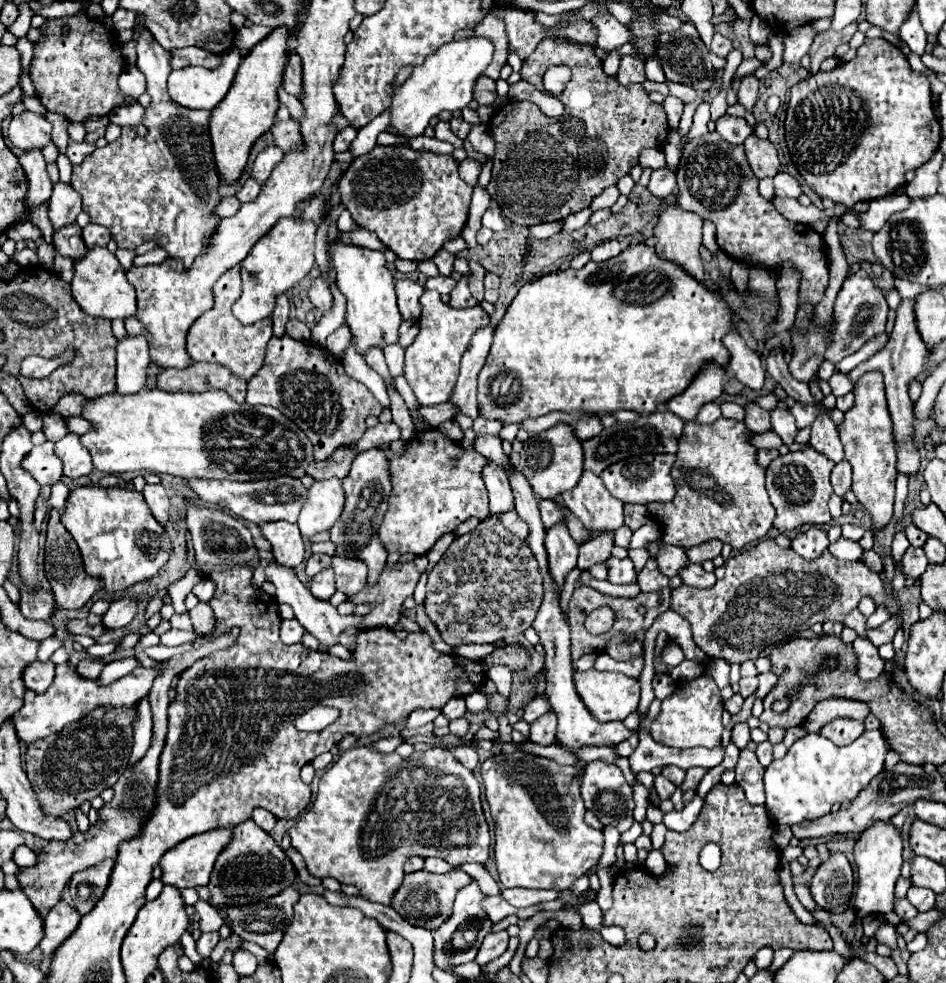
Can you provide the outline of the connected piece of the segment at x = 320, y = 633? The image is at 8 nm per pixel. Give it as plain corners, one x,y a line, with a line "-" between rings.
268,565
268,567
266,567
266,579
276,585
276,601
278,601
278,603
288,603
288,605
294,609
296,619
300,621
300,625
302,625
308,633
312,633
312,635
318,639
320,649
322,649
324,653
328,653
328,649
338,643
338,637
340,637
340,633
342,633
344,629
354,627
354,625
358,625
358,623
364,619
364,617
356,617
356,615
348,615
348,617
338,615
336,607
330,605
330,601
320,601
320,599
312,597
312,593
308,591
308,587
304,587
304,585
298,581
296,573
294,573
292,569
284,567
284,565

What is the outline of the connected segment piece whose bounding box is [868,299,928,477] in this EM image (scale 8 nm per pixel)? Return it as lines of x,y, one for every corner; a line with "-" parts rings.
902,299
902,303
896,309
896,323
892,333
888,335
888,343
872,355
868,361
874,363
872,371
880,371
884,375
884,385
886,385
886,397
888,397
888,409
890,409
890,419
892,419
892,435
896,441
896,451
898,451
898,463
896,469
898,473
912,477
920,471
920,453
914,443
914,417
912,417
912,407
914,403
908,397
908,385
916,375
924,371
928,347
920,339
920,333
916,331
916,315
914,315
914,299

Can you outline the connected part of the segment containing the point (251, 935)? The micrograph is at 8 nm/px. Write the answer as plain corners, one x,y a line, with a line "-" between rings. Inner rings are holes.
292,887
288,891
282,891
280,895
274,895
272,899
264,899
260,903
250,903
244,907
224,907
224,919
230,923
230,929
244,941
252,941
266,951
274,953
276,947
280,945
286,927
292,921
292,905
300,899
300,893

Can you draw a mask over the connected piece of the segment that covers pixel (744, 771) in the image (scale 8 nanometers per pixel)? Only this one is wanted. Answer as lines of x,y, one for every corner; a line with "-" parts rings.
750,749
740,751
740,759
736,763
736,783
746,791
746,799
752,805
764,805
764,769
760,767
756,753

